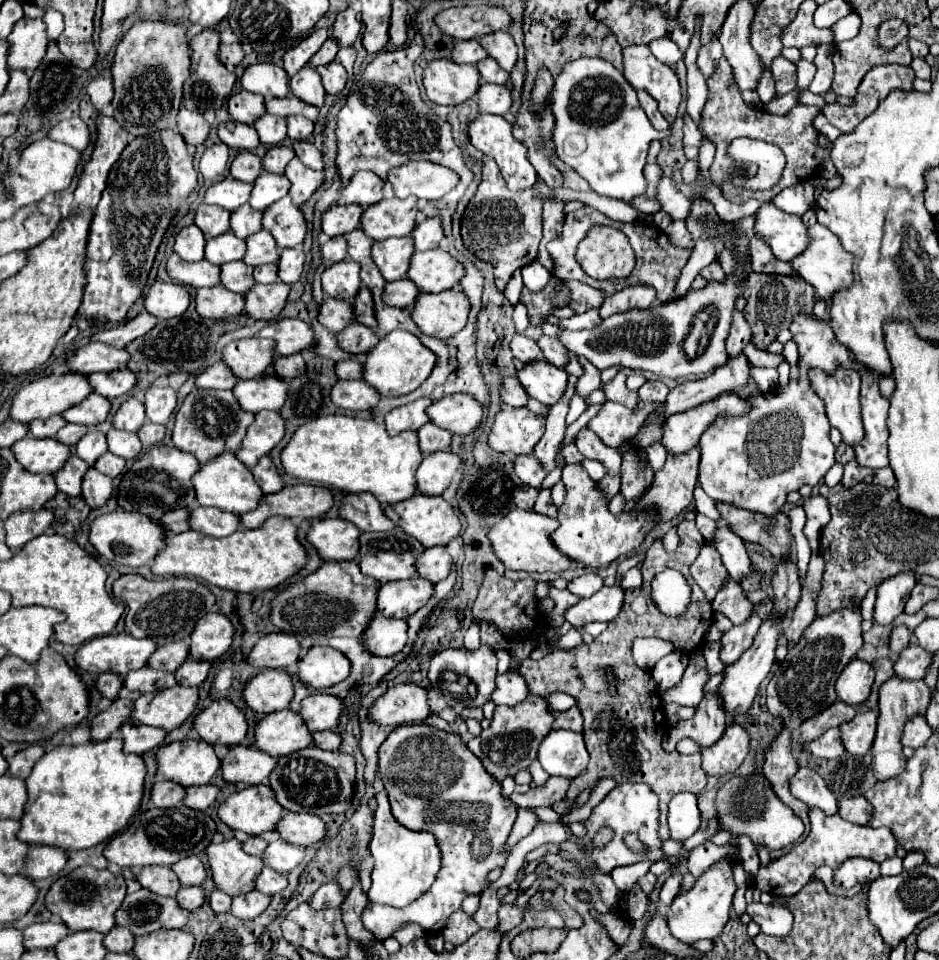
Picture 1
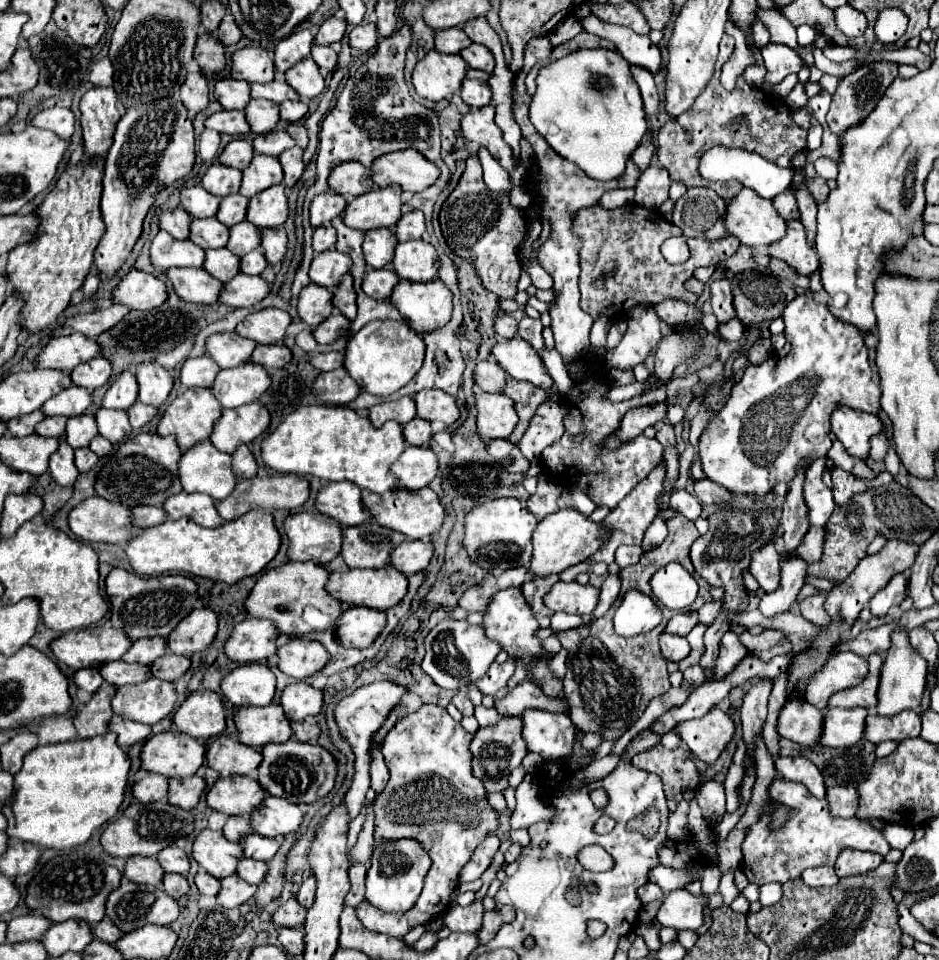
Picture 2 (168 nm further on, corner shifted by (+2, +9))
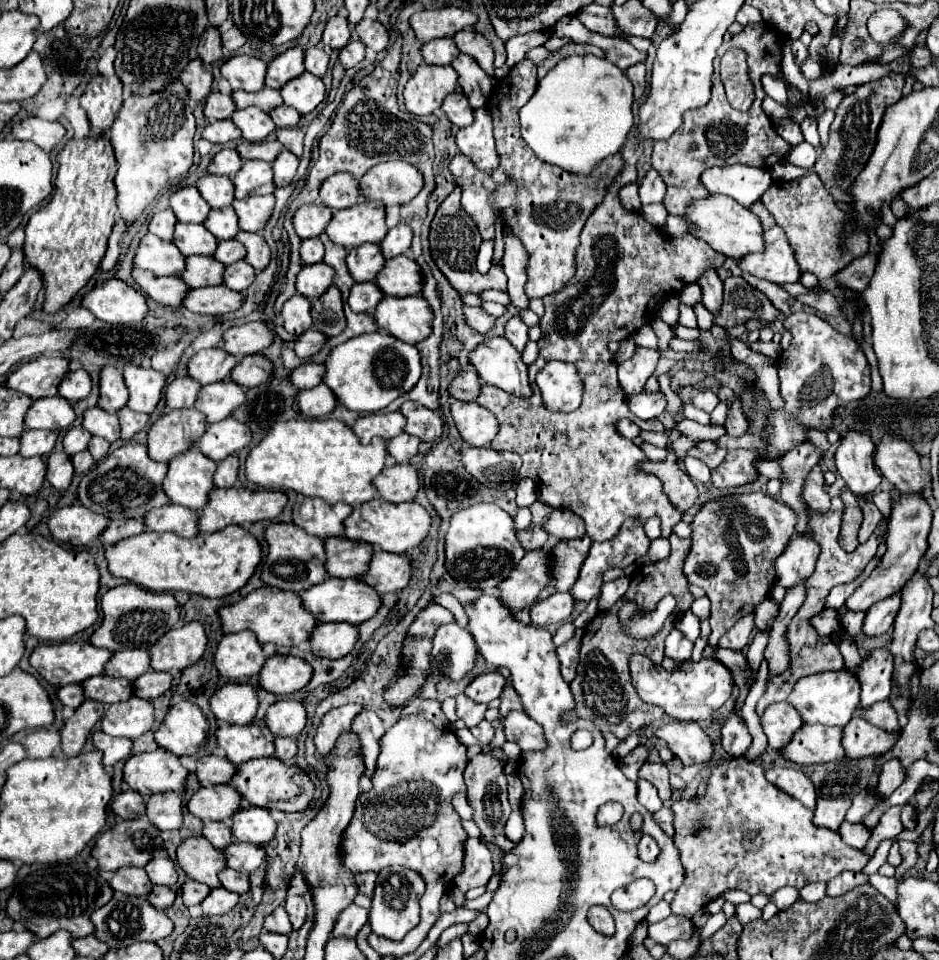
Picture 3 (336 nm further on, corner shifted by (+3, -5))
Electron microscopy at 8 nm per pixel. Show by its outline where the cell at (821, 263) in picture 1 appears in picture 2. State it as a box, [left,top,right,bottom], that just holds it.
[768,221,818,275]

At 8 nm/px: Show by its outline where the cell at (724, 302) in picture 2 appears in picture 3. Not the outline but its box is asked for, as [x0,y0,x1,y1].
[697,269,723,315]

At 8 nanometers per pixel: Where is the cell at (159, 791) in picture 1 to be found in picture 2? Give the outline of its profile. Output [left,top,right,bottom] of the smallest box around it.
[132,775,166,803]

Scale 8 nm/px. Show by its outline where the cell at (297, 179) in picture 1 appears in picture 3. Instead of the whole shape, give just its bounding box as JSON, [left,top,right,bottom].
[273,149,299,187]

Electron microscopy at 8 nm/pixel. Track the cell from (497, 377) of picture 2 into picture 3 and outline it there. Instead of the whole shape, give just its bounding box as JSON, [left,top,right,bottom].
[449,367,481,401]

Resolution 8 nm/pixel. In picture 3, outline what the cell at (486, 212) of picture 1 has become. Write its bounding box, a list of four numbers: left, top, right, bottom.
[429,187,507,295]

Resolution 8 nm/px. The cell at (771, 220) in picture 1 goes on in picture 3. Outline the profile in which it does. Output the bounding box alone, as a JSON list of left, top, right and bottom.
[685,195,765,259]

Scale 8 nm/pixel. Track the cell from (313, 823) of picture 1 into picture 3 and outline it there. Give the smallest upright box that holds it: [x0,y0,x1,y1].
[231,807,277,847]

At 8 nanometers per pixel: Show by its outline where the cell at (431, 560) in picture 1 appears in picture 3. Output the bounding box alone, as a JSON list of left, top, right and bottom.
[363,551,413,595]

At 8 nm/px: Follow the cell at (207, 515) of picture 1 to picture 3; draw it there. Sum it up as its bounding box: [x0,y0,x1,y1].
[145,505,199,537]

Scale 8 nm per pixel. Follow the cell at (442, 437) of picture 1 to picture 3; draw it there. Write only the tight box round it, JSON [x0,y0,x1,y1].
[389,433,419,463]

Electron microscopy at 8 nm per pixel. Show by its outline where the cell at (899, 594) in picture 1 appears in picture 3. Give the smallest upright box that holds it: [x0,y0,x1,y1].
[863,595,901,637]

